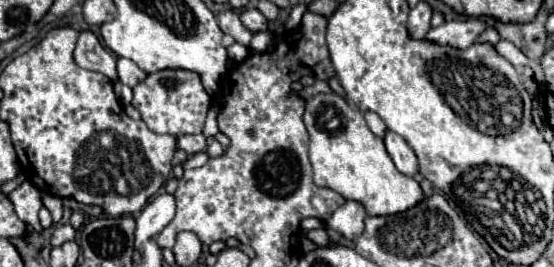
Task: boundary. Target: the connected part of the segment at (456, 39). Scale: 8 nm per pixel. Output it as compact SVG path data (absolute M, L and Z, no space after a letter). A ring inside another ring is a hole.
M466 18L466 20L450 20L438 28L432 28L426 38L432 42L444 42L448 46L470 46L476 38L488 28L482 18Z

